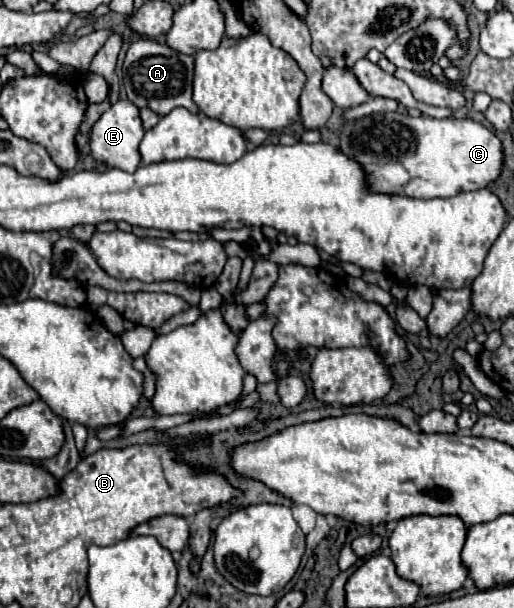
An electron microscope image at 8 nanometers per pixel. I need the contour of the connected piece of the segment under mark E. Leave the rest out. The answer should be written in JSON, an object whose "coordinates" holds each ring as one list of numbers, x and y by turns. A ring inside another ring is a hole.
{"coordinates":[[128,98,114,102,90,130,90,154,92,154,92,158,102,160,102,162,106,162,114,168,126,170,126,172,138,170,138,166,142,162,142,154,138,154,138,146,140,146,144,132,146,132,142,126,142,118,138,118,138,114,140,114,138,106,134,106,134,102,130,102]]}

